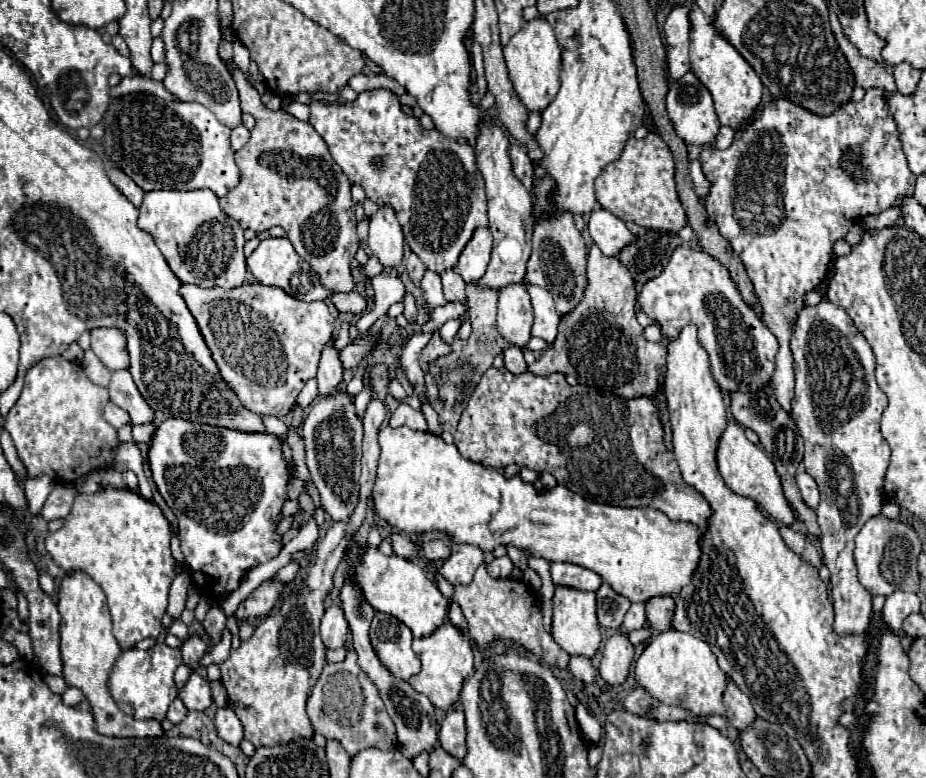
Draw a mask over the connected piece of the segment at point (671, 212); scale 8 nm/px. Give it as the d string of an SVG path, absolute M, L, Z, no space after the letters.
M649 132L643 140L631 138L619 160L607 164L596 178L597 202L601 204L601 208L613 212L625 222L633 222L649 230L679 232L685 226L687 216L677 198L673 172L671 150L659 138L659 134Z

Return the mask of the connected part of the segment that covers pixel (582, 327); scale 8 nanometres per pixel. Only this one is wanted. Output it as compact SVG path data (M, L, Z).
M593 244L587 258L587 278L589 286L583 302L571 314L561 318L555 342L533 366L529 366L529 372L539 376L575 372L583 386L607 388L623 398L653 398L659 388L661 370L667 362L667 348L643 338L643 328L635 318L637 292L629 270L617 258L607 258Z

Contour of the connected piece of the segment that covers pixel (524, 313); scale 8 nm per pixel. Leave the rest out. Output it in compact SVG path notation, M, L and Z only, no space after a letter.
M511 284L499 292L499 314L497 330L499 334L517 348L525 348L531 338L533 310L527 298L527 288L523 284Z

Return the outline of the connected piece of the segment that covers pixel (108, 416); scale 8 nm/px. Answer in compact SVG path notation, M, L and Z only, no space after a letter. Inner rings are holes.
M109 402L107 406L105 406L105 420L111 424L111 426L115 426L115 428L121 428L123 424L129 424L129 414L123 410L123 408L119 408L119 406L115 406L113 402Z

